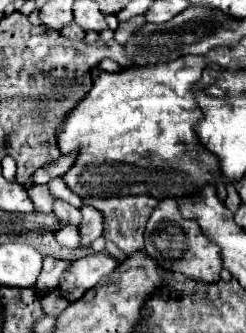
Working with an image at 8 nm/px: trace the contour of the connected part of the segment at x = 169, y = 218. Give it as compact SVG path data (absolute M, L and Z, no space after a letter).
M162 198L154 212L148 218L146 224L146 254L154 258L162 268L168 268L172 272L180 272L188 278L202 280L202 282L218 282L220 280L220 270L222 270L222 254L220 248L204 236L202 228L194 218L184 218L180 212L180 204L176 198Z

